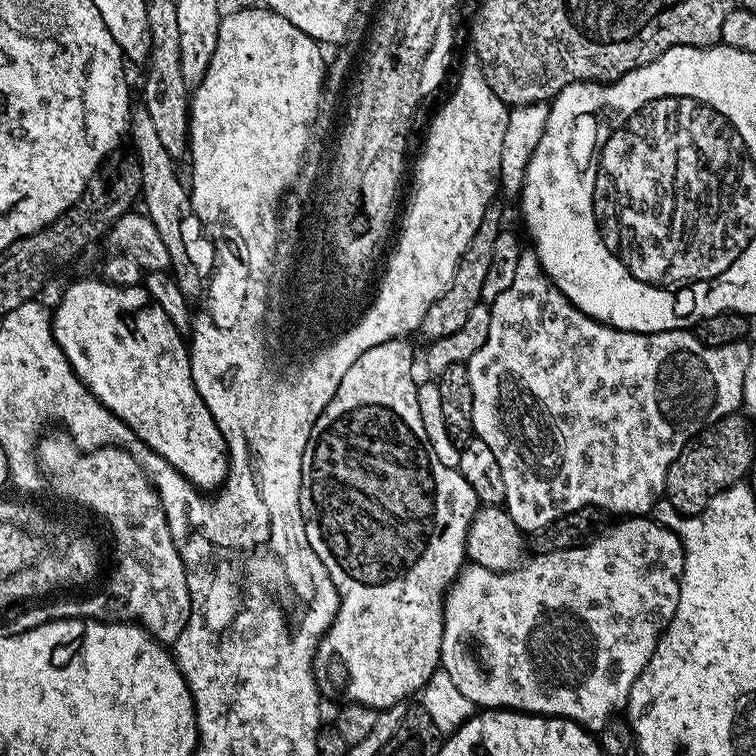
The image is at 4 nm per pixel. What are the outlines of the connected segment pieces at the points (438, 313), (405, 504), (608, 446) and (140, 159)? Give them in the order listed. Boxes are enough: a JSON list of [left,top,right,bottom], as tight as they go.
[[418,203,502,342],[300,339,481,710],[468,251,753,534],[130,106,216,302]]

